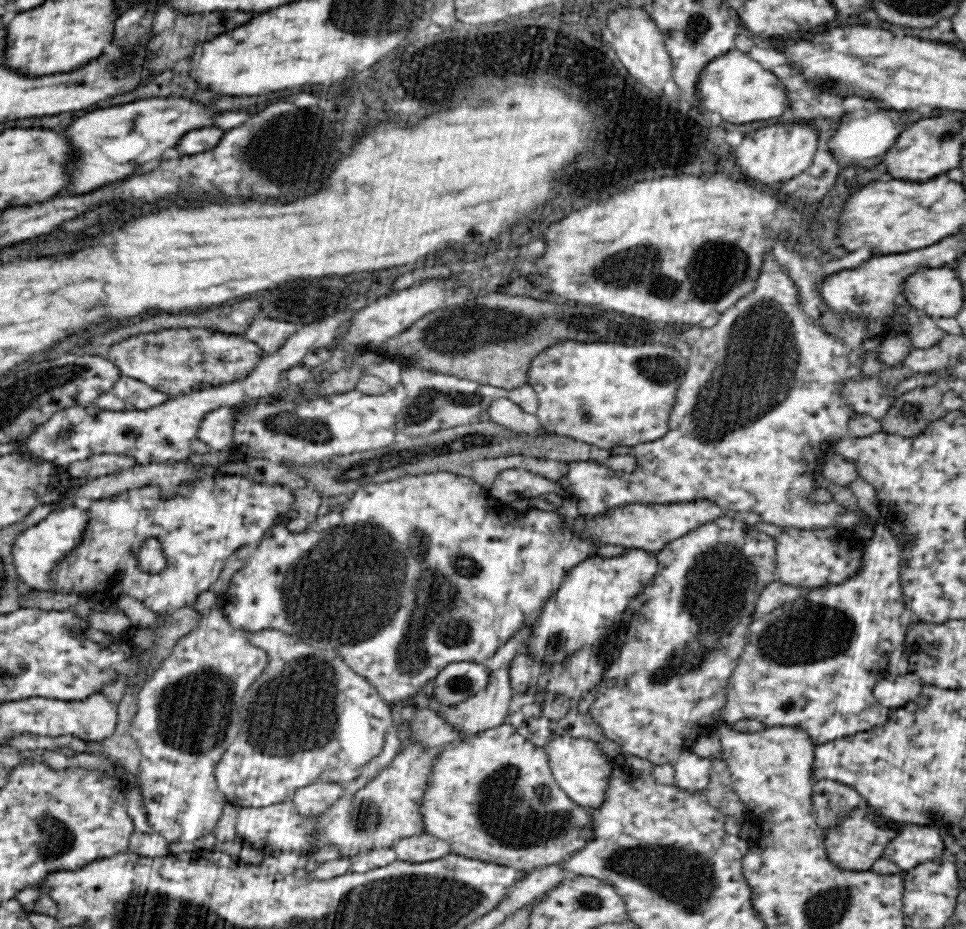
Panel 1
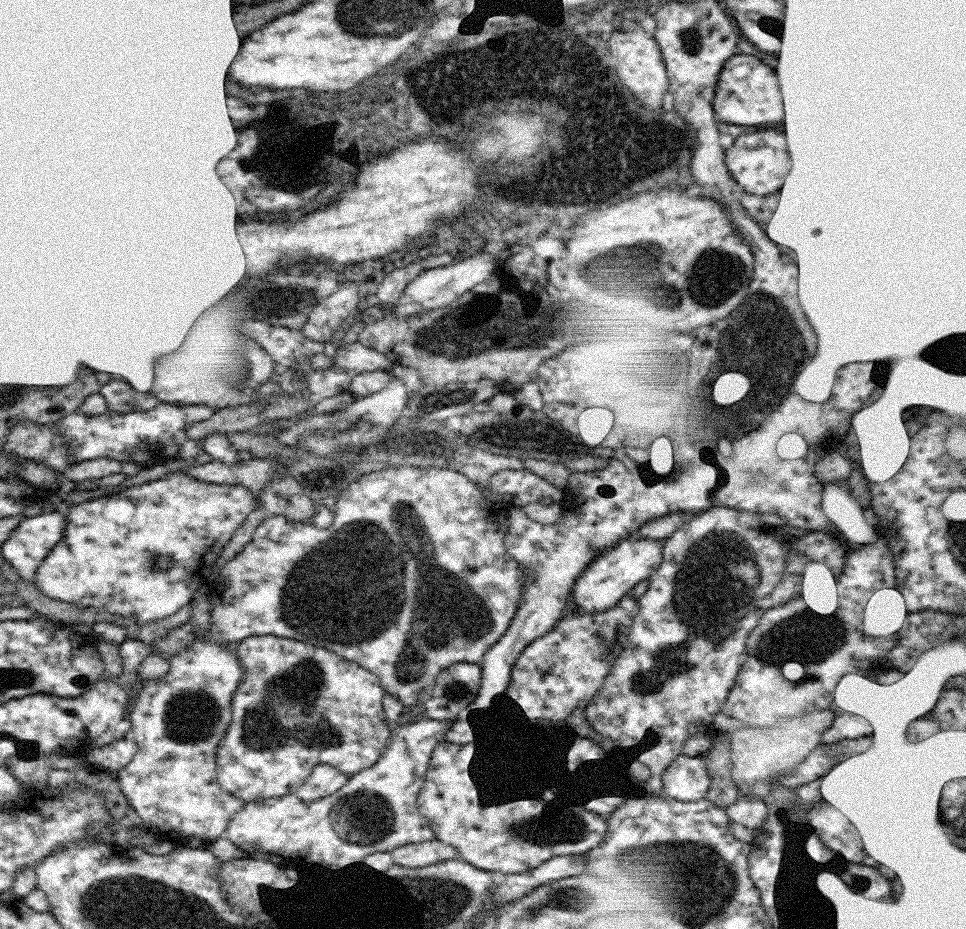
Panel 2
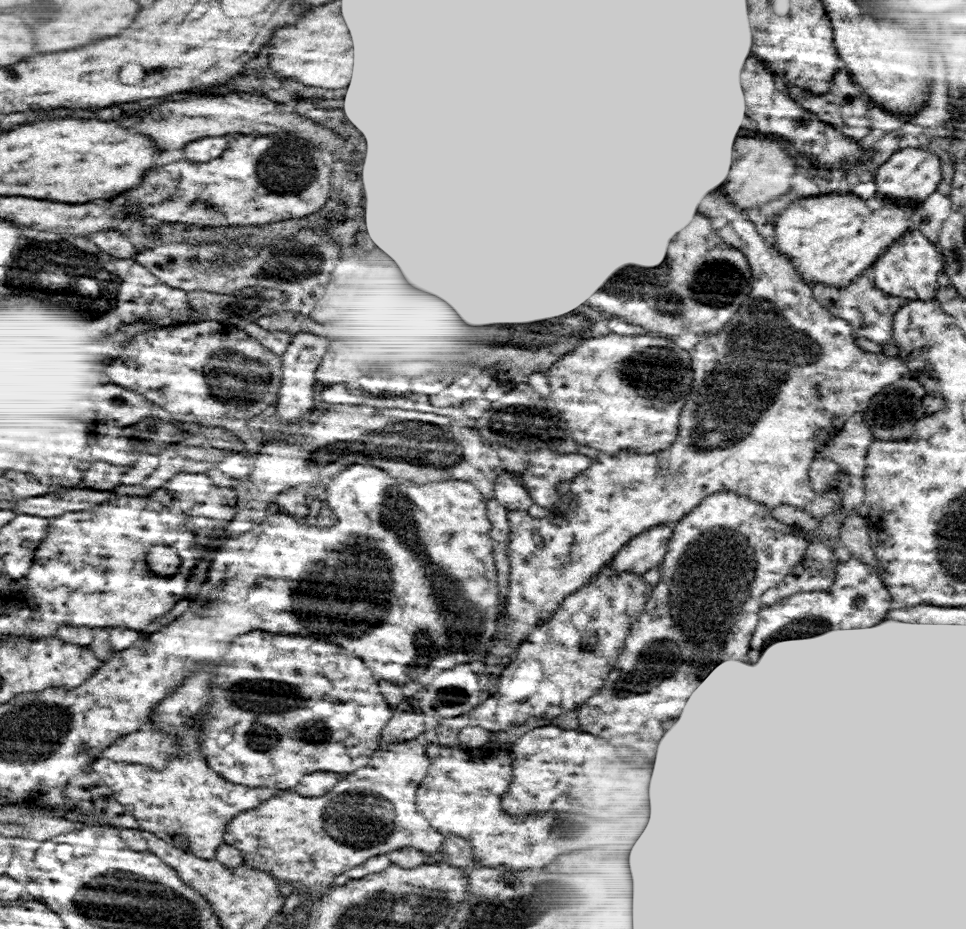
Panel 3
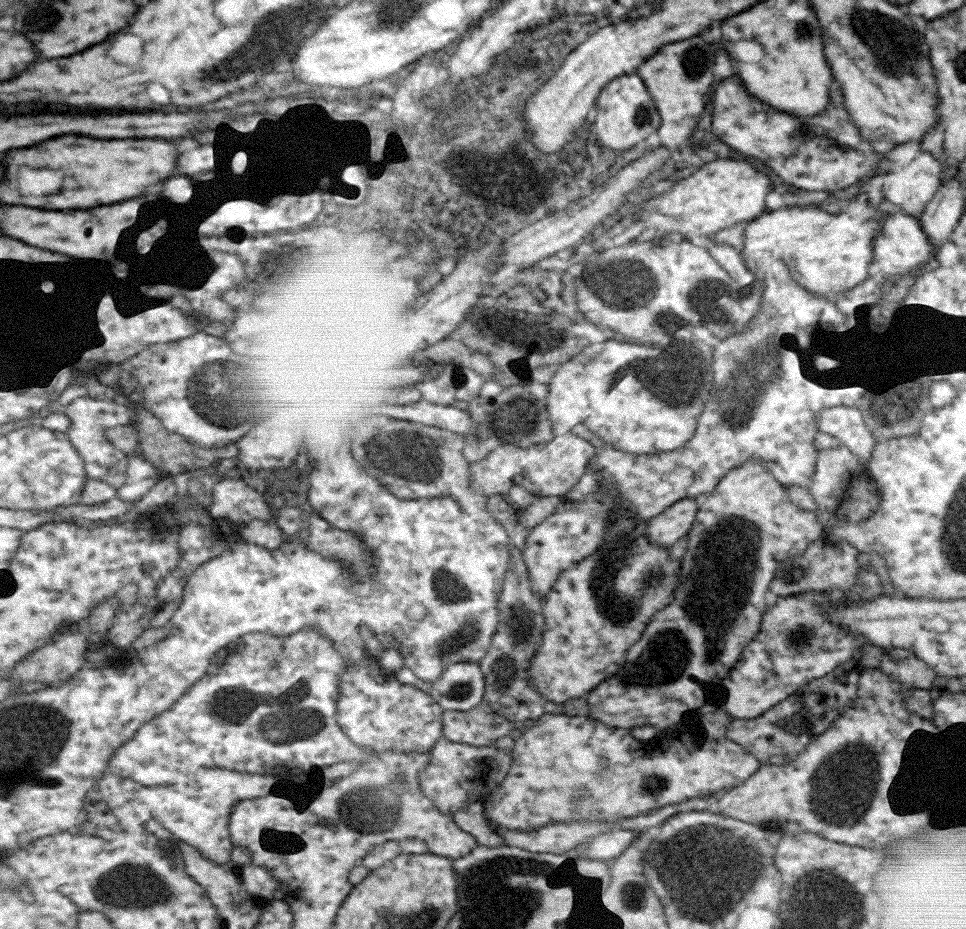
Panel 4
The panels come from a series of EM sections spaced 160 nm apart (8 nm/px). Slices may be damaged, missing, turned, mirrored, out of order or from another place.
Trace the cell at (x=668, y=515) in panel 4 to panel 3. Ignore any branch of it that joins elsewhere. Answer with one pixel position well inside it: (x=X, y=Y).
(x=641, y=554)

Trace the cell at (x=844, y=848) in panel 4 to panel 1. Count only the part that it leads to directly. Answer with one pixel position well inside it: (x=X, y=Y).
(x=824, y=927)

